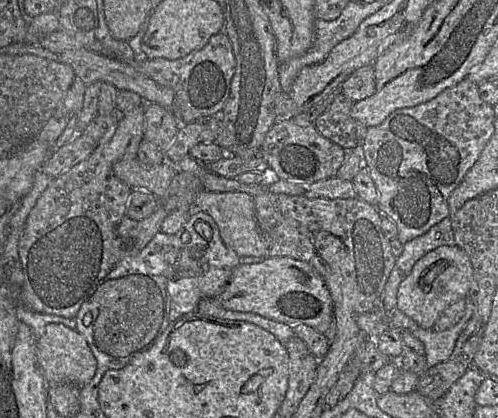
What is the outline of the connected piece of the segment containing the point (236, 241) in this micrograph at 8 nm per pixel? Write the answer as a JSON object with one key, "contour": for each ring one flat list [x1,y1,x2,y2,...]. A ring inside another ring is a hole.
{"contour":[[209,192,198,193,194,210,209,214,216,223,220,237,226,247,239,257,268,257,261,230,255,217,253,197,243,192]]}

